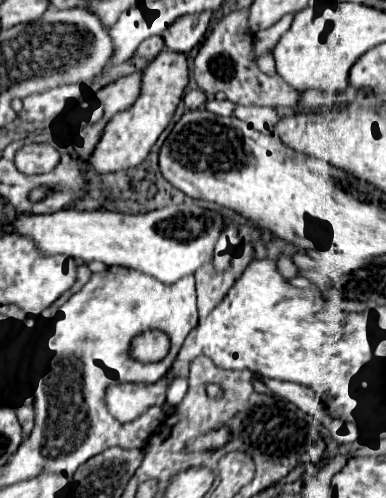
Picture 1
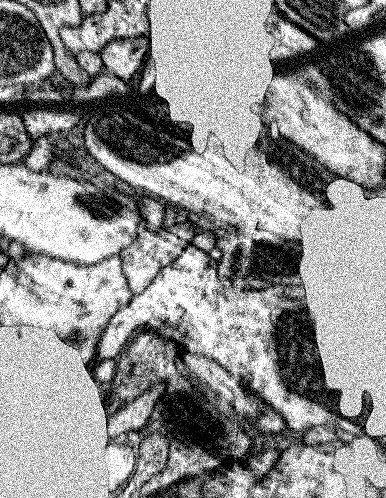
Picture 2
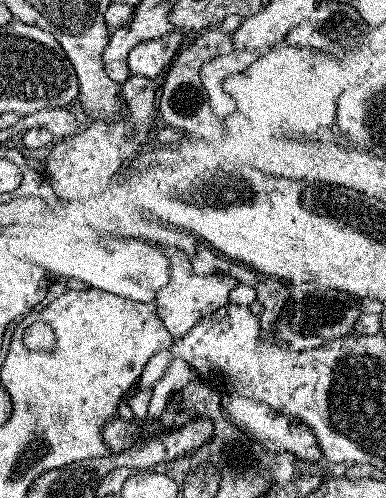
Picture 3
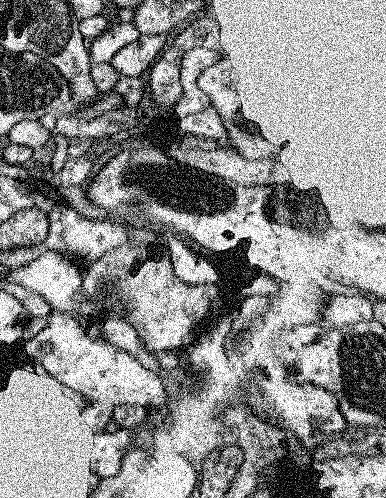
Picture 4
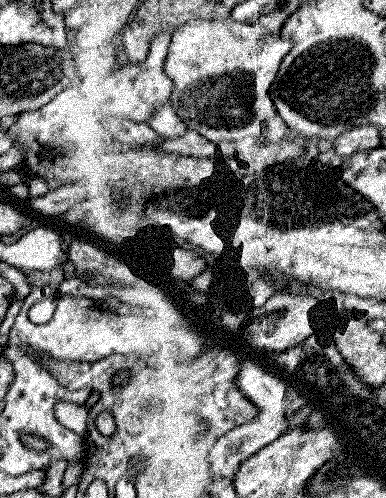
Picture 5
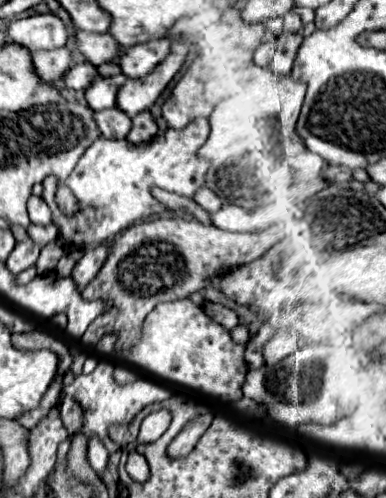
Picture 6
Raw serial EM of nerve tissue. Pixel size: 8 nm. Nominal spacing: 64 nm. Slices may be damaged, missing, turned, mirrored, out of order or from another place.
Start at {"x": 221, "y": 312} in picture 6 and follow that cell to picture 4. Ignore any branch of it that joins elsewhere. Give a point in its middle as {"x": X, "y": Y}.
{"x": 196, "y": 270}

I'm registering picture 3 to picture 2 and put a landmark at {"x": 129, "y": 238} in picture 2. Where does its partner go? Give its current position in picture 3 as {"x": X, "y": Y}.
{"x": 168, "y": 281}

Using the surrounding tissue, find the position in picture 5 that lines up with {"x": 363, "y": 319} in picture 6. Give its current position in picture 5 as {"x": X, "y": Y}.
{"x": 342, "y": 299}

